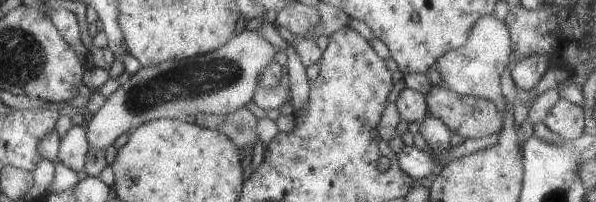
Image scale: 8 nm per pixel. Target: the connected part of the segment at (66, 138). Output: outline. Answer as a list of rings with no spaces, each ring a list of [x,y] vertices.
[[[71,125],[60,138],[55,162],[59,161],[63,166],[75,172],[83,170],[89,148],[82,125]]]

